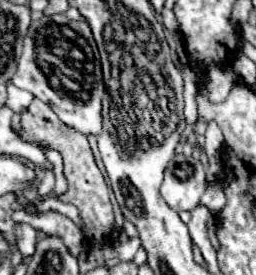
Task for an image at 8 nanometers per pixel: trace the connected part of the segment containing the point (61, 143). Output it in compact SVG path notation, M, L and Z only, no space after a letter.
M32 100L32 104L26 108L26 112L20 116L20 126L22 130L18 132L18 138L36 144L42 148L58 150L64 160L64 176L68 180L68 190L58 196L62 202L70 202L78 208L80 218L82 218L82 232L86 236L86 242L90 246L104 246L112 238L112 228L114 228L114 212L112 212L112 202L110 202L110 192L104 182L102 172L98 170L90 144L80 132L72 132L66 124L60 124L58 116L42 102L42 100Z

